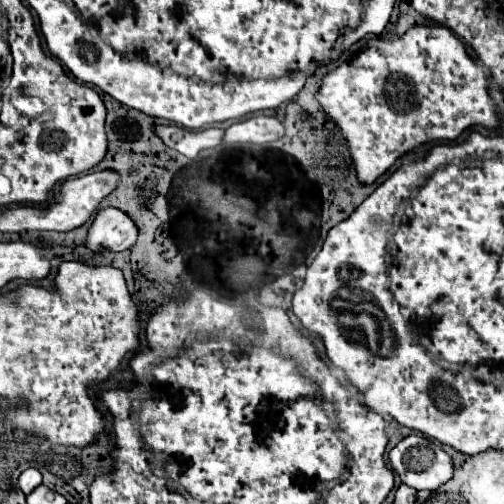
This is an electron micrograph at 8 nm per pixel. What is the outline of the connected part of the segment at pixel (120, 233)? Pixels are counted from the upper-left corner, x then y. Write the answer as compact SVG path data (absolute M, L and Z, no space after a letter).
M100 209L88 229L84 247L92 253L126 251L134 245L138 235L132 219L120 209Z

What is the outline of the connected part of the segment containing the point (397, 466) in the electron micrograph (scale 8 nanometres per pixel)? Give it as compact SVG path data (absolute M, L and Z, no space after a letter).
M408 435L404 437L392 451L390 451L390 463L392 469L400 475L402 483L414 489L426 489L426 491L436 491L440 485L444 485L448 479L452 479L454 467L450 455L432 439L424 435Z

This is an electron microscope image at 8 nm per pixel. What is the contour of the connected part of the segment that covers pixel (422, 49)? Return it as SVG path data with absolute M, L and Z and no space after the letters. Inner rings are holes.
M412 25L402 37L370 39L362 53L324 75L316 99L322 105L324 117L334 121L340 135L346 137L358 181L362 185L372 185L400 157L420 145L430 141L456 141L470 127L484 127L488 131L500 129L502 119L496 107L484 107L482 103L472 105L472 97L468 95L484 95L474 97L474 101L492 101L488 97L488 75L474 63L464 43L442 25Z

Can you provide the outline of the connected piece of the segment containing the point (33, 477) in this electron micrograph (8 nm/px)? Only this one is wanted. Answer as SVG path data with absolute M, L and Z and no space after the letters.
M26 469L26 471L20 475L18 483L20 483L20 489L24 491L24 495L30 495L32 489L36 489L36 487L42 483L42 475L40 475L38 469Z

